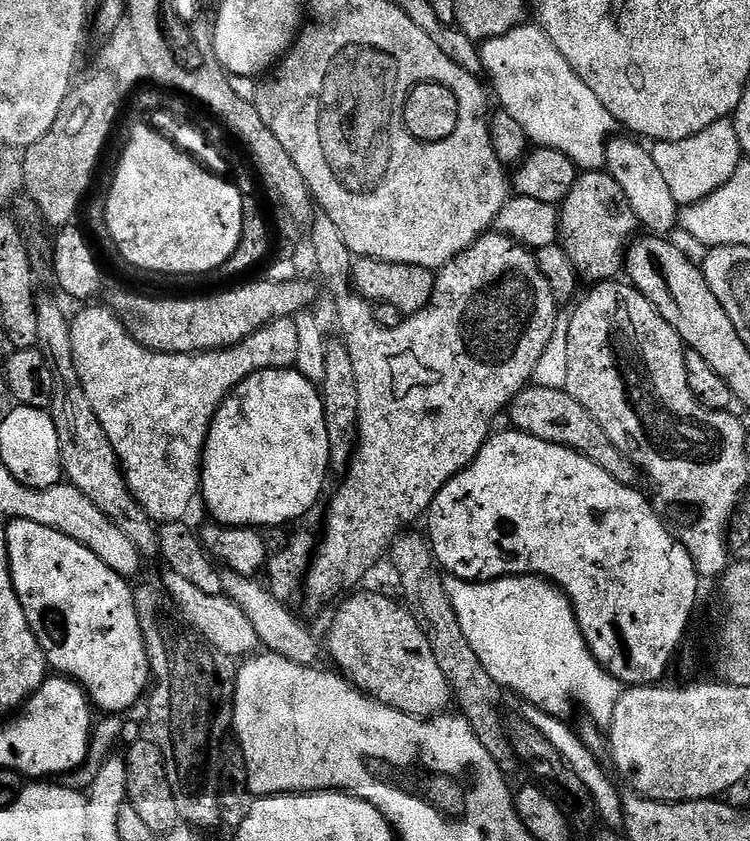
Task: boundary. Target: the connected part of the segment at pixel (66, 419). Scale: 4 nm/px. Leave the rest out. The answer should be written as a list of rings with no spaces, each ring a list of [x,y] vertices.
[[[59,387],[52,399],[50,415],[55,422],[55,429],[58,430],[60,456],[63,458],[67,481],[82,490],[84,496],[90,498],[113,520],[122,532],[134,541],[140,551],[146,554],[150,550],[153,551],[157,547],[157,527],[125,482],[116,451],[106,438],[83,388]]]

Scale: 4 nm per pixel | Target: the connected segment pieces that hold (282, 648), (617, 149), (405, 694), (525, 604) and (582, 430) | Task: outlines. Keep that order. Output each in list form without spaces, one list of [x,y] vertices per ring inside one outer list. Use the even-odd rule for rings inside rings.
[[[225,571],[223,573],[223,595],[235,602],[240,609],[250,618],[256,633],[260,635],[260,643],[269,653],[286,658],[295,664],[301,664],[304,668],[313,667],[317,663],[320,652],[322,656],[322,644],[316,641],[316,636],[296,616],[288,613],[289,605],[274,598],[271,592],[259,579],[240,576],[236,572]]]
[[[624,135],[626,136],[620,136],[617,140],[615,137],[609,141],[607,171],[611,172],[618,184],[626,190],[626,196],[630,198],[630,204],[634,206],[641,225],[649,233],[668,234],[672,227],[677,227],[682,211],[681,205],[676,205],[679,204],[678,198],[670,190],[662,170],[658,170],[658,162],[654,162],[651,151],[647,147],[643,148],[639,139]]]
[[[360,592],[352,596],[336,612],[332,620],[332,629],[328,632],[326,652],[332,655],[335,667],[355,687],[366,696],[372,697],[377,704],[387,704],[388,707],[405,712],[408,716],[421,718],[436,718],[449,711],[448,703],[452,704],[452,686],[448,683],[446,674],[442,674],[442,666],[438,666],[438,658],[430,648],[421,621],[412,615],[403,603],[391,600],[388,596],[379,596],[376,592]]]
[[[504,576],[496,580],[496,588],[488,592],[488,616],[484,616],[484,628],[480,628],[480,636],[472,636],[471,644],[476,644],[474,654],[478,654],[490,678],[505,690],[513,688],[523,701],[561,718],[570,717],[572,703],[581,704],[588,711],[587,719],[591,723],[611,725],[622,695],[621,681],[596,660],[576,620],[573,601],[555,584],[538,576]]]
[[[537,386],[525,387],[513,398],[510,405],[512,412],[511,427],[518,432],[525,432],[534,438],[542,438],[551,444],[561,444],[580,452],[583,456],[590,457],[598,466],[612,475],[618,482],[632,486],[637,482],[637,469],[632,461],[621,453],[614,442],[606,434],[606,430],[600,425],[590,410],[582,406],[565,389],[544,389]]]

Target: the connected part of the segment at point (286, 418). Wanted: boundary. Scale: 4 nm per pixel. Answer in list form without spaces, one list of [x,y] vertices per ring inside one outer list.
[[[295,367],[291,368],[267,368],[261,372],[247,376],[236,389],[220,405],[212,425],[208,431],[208,440],[204,443],[204,458],[200,470],[200,492],[202,493],[202,504],[208,507],[208,512],[213,521],[219,525],[228,525],[231,528],[250,528],[265,530],[264,528],[276,528],[279,524],[288,524],[299,516],[304,516],[320,500],[324,492],[324,483],[330,475],[331,448],[330,434],[327,433],[327,420],[324,413],[324,404],[321,392],[317,385],[307,380]]]

